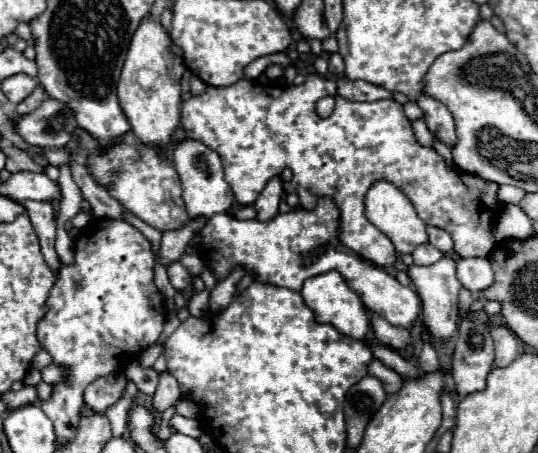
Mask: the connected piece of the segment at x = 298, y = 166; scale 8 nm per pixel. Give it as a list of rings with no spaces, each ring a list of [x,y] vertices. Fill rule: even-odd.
[[[309,74],[307,82],[301,86],[295,84],[261,84],[257,80],[239,80],[227,88],[207,86],[207,90],[199,96],[191,96],[183,100],[181,106],[181,126],[191,140],[199,140],[207,144],[211,150],[219,152],[225,164],[225,176],[235,192],[235,200],[241,206],[249,206],[257,200],[265,184],[273,176],[281,176],[285,168],[293,172],[293,178],[283,184],[285,194],[297,194],[303,210],[311,210],[317,204],[317,198],[331,196],[335,204],[339,204],[341,220],[339,220],[339,240],[349,250],[357,252],[361,258],[377,264],[391,266],[395,264],[395,248],[385,238],[385,234],[377,232],[375,226],[365,218],[363,198],[367,188],[371,188],[377,180],[387,180],[401,188],[413,202],[415,210],[421,210],[421,218],[429,226],[437,226],[447,230],[453,236],[455,252],[461,258],[487,256],[495,244],[493,236],[493,216],[499,210],[497,204],[497,184],[485,182],[475,174],[461,172],[459,168],[447,168],[443,158],[433,150],[417,144],[413,136],[411,122],[403,114],[403,106],[395,100],[377,100],[377,102],[351,102],[337,94],[337,84],[331,78],[321,74]],[[323,96],[335,98],[335,110],[329,118],[319,118],[315,114],[315,102]]]

